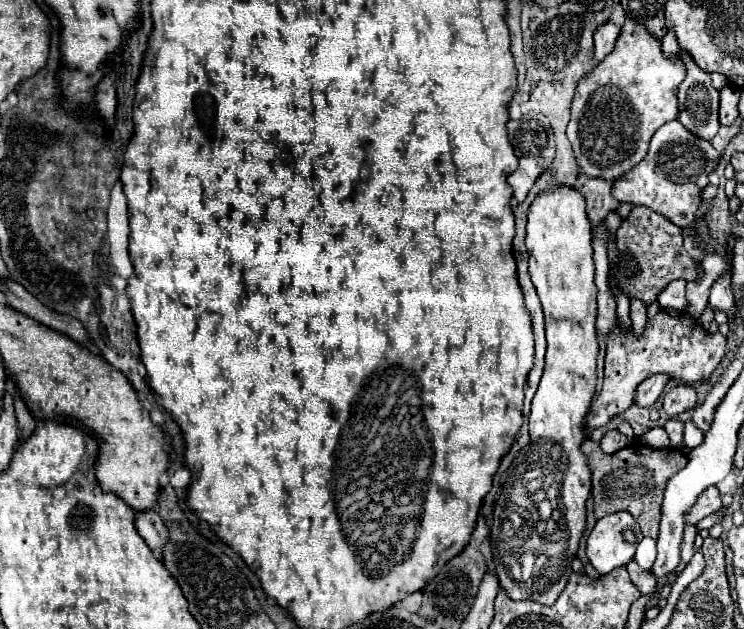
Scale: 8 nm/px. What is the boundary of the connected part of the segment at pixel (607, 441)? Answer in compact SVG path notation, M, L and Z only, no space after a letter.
M610 430L610 432L602 438L600 448L602 448L602 452L606 452L606 454L614 454L614 452L626 448L628 444L630 444L630 438L626 438L624 434L620 434L618 430Z

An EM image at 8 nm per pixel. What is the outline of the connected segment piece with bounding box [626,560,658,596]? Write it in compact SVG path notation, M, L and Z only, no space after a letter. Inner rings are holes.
M632 560L628 566L628 574L630 574L630 580L632 584L640 590L642 596L648 596L648 594L654 594L656 592L656 586L658 586L658 580L652 576L652 572L646 572L646 570L640 570L638 564Z

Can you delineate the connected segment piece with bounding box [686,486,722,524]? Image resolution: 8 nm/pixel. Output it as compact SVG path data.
M716 486L712 488L706 488L700 496L698 496L698 504L692 506L692 510L686 514L686 520L692 524L692 522L698 522L700 516L710 516L714 512L718 512L722 508L722 500L720 500L720 492L716 490Z

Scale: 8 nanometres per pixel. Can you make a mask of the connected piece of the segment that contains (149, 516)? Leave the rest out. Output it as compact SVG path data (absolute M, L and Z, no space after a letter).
M136 512L134 516L136 530L144 538L144 542L150 546L150 550L160 558L164 542L168 542L168 530L164 528L164 522L156 512Z

